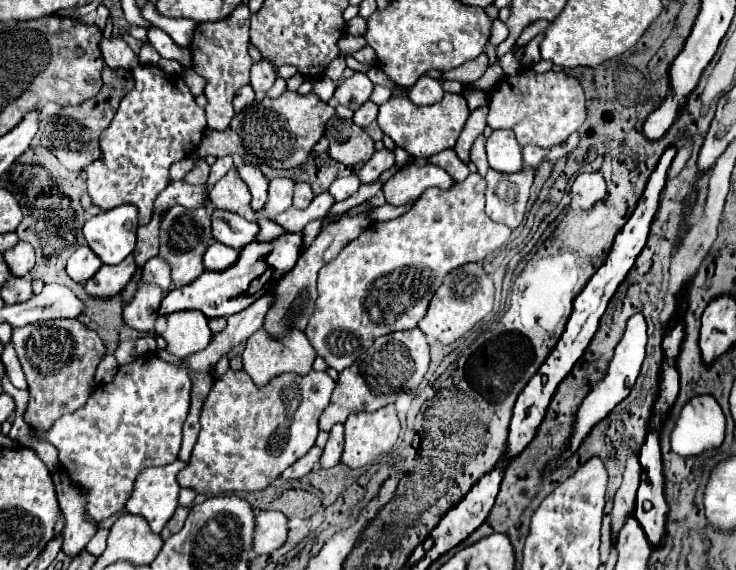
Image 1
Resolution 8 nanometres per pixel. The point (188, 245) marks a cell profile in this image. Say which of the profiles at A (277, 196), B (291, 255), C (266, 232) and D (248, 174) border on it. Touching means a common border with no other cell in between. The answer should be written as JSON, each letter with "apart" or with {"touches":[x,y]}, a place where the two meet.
{"A":"apart","B":{"touches":[189,282]},"C":"apart","D":"apart"}

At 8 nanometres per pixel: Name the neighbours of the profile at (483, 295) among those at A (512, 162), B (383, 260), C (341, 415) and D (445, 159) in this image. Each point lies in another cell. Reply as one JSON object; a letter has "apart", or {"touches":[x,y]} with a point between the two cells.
{"A":"apart","B":{"touches":[438,286]},"C":{"touches":[422,332]},"D":"apart"}

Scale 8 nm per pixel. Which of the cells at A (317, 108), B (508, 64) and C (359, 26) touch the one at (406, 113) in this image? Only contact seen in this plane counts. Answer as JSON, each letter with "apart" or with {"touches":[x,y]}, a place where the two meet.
{"A":"apart","B":"apart","C":"apart"}

